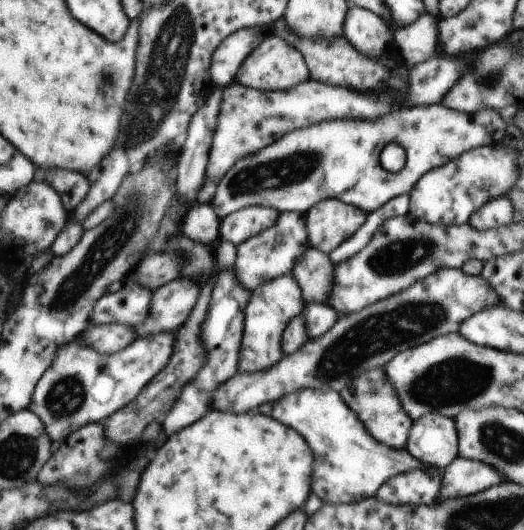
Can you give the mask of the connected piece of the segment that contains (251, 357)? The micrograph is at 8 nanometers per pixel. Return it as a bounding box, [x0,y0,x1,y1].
[237,273,305,373]

